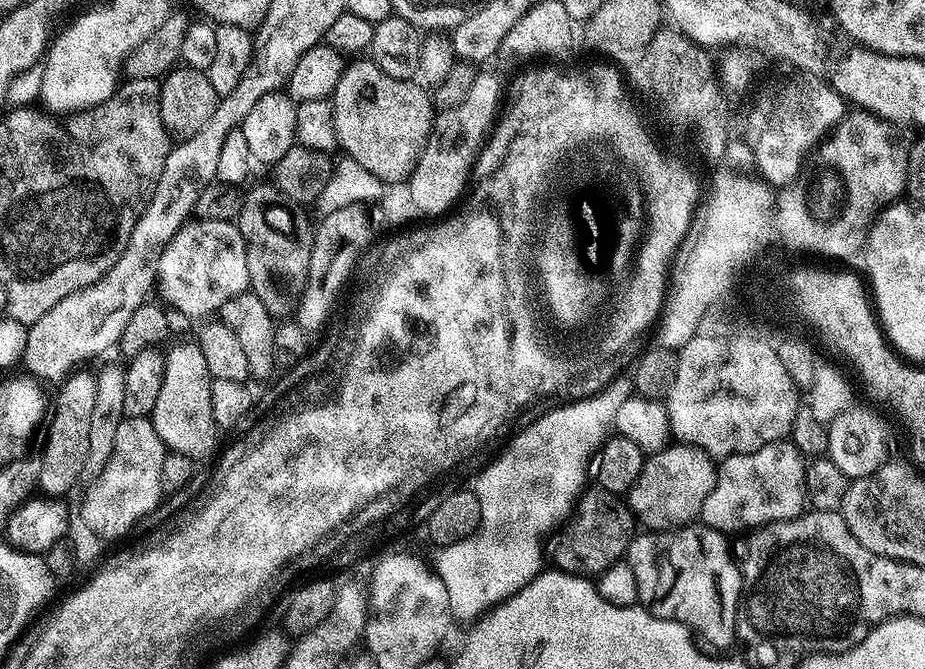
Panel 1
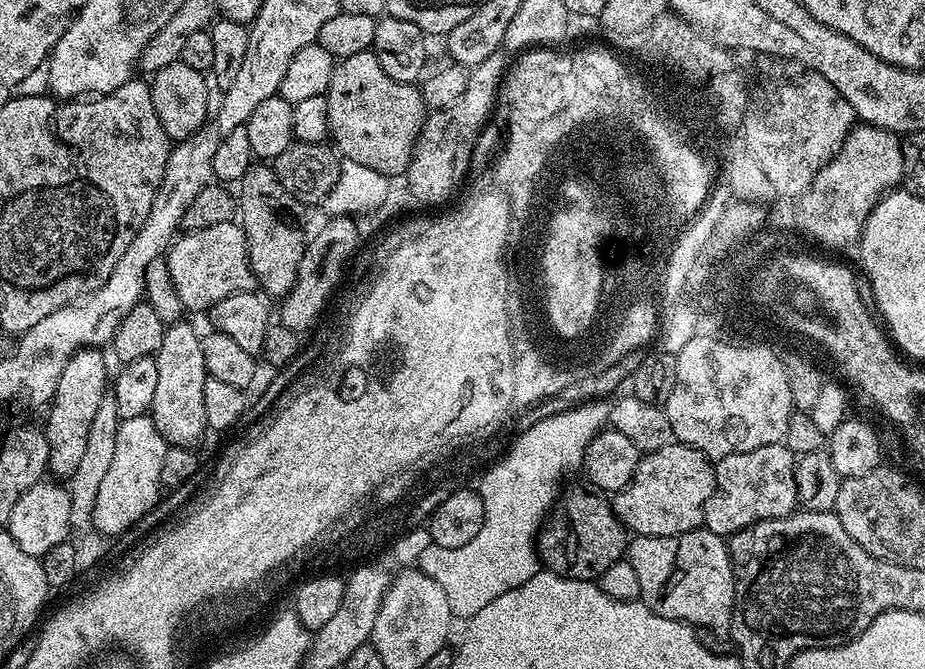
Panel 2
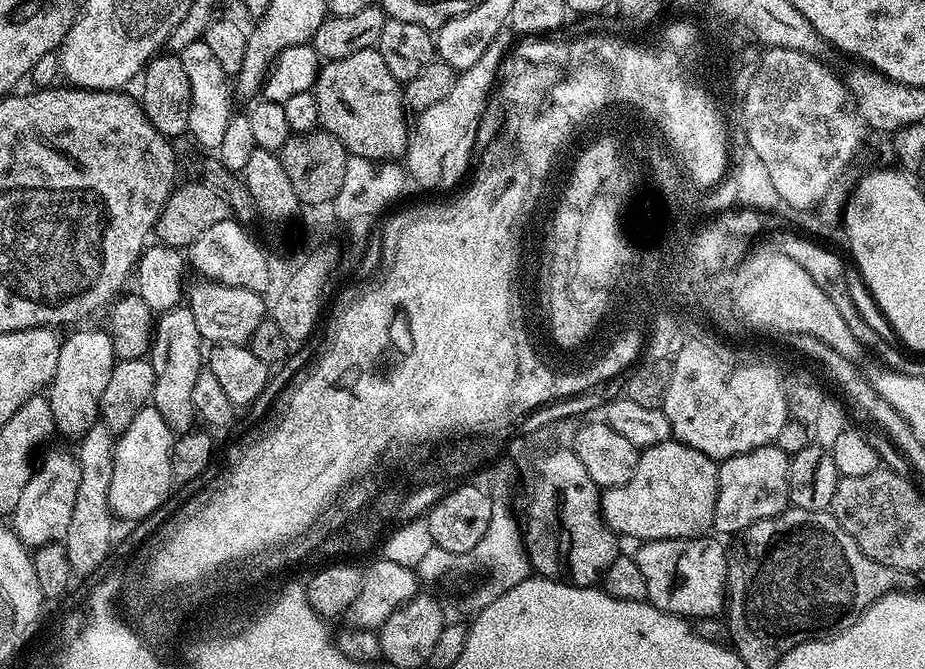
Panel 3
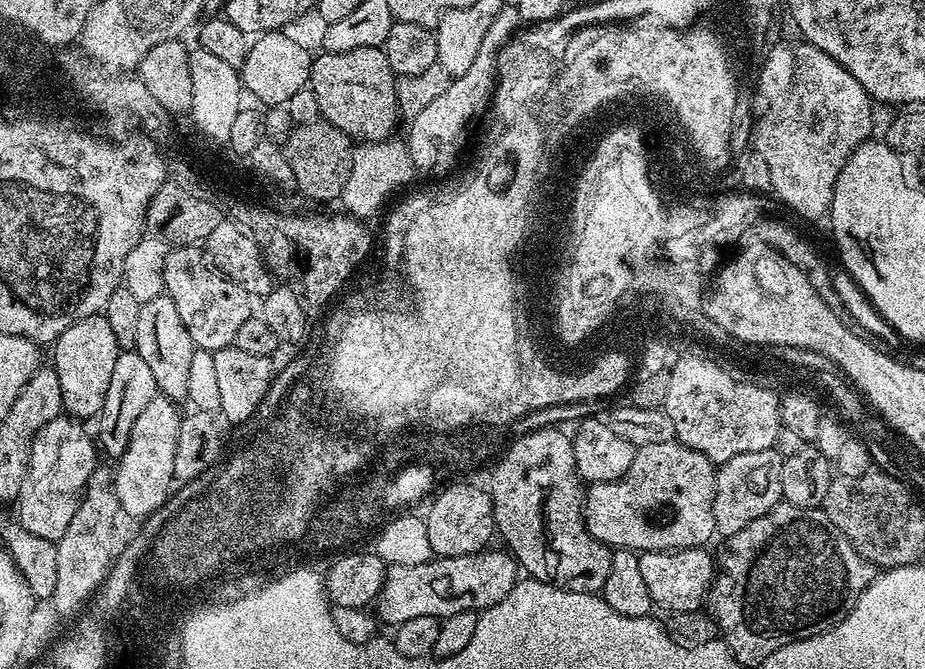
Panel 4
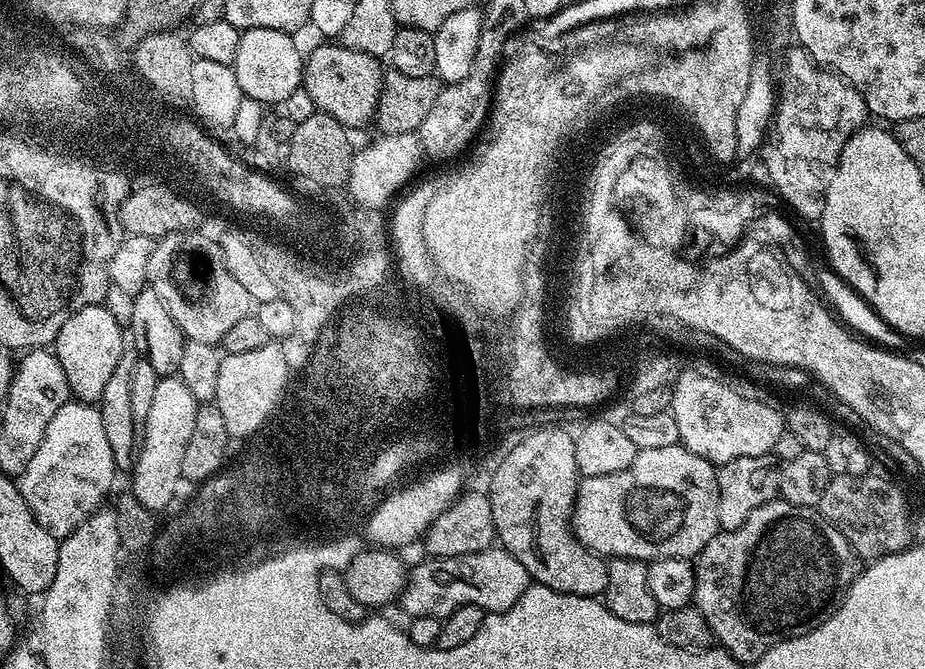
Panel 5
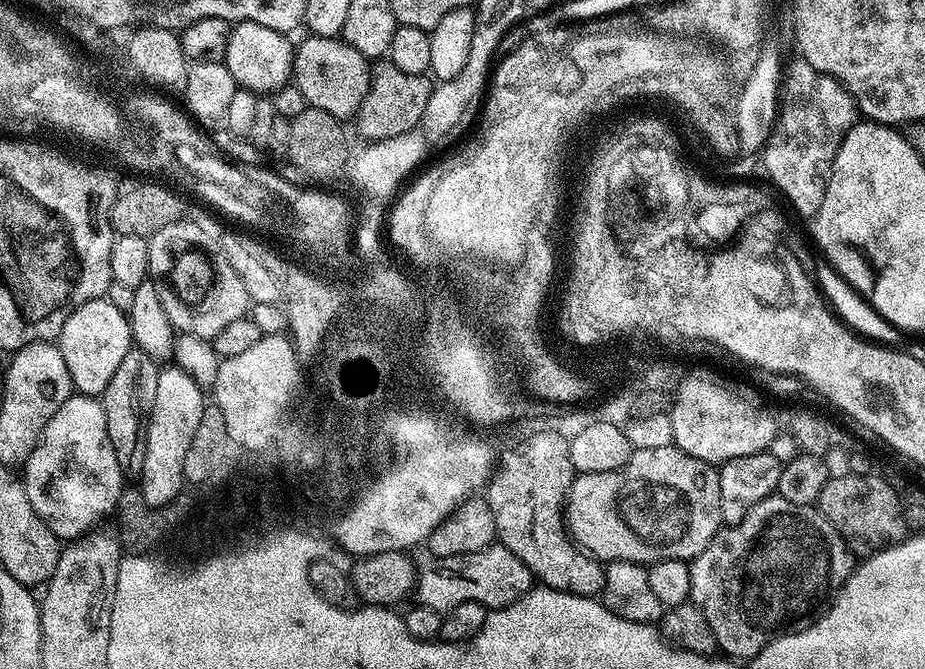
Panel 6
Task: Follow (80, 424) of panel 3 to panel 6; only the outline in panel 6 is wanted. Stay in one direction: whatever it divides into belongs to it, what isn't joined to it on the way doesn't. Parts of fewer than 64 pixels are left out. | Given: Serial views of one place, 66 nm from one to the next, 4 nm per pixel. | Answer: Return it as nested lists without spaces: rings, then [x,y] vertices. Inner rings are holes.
[[[108,299],[91,300],[78,306],[66,318],[58,337],[58,347],[62,359],[66,361],[66,370],[70,370],[73,389],[81,396],[103,397],[106,386],[110,386],[110,378],[114,378],[114,370],[122,363],[122,358],[133,348],[132,327],[128,324],[125,312],[118,310],[118,306],[111,304]]]

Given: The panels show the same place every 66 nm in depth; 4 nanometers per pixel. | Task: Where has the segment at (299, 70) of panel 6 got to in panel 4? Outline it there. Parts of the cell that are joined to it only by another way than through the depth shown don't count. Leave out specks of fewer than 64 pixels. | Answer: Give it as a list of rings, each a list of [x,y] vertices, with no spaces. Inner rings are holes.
[[[362,46],[358,50],[345,52],[321,51],[312,62],[312,79],[310,86],[314,90],[314,98],[318,98],[320,116],[329,120],[335,128],[342,130],[354,142],[376,144],[379,140],[387,140],[393,135],[398,121],[396,106],[396,73],[390,62],[386,62],[383,48]]]

